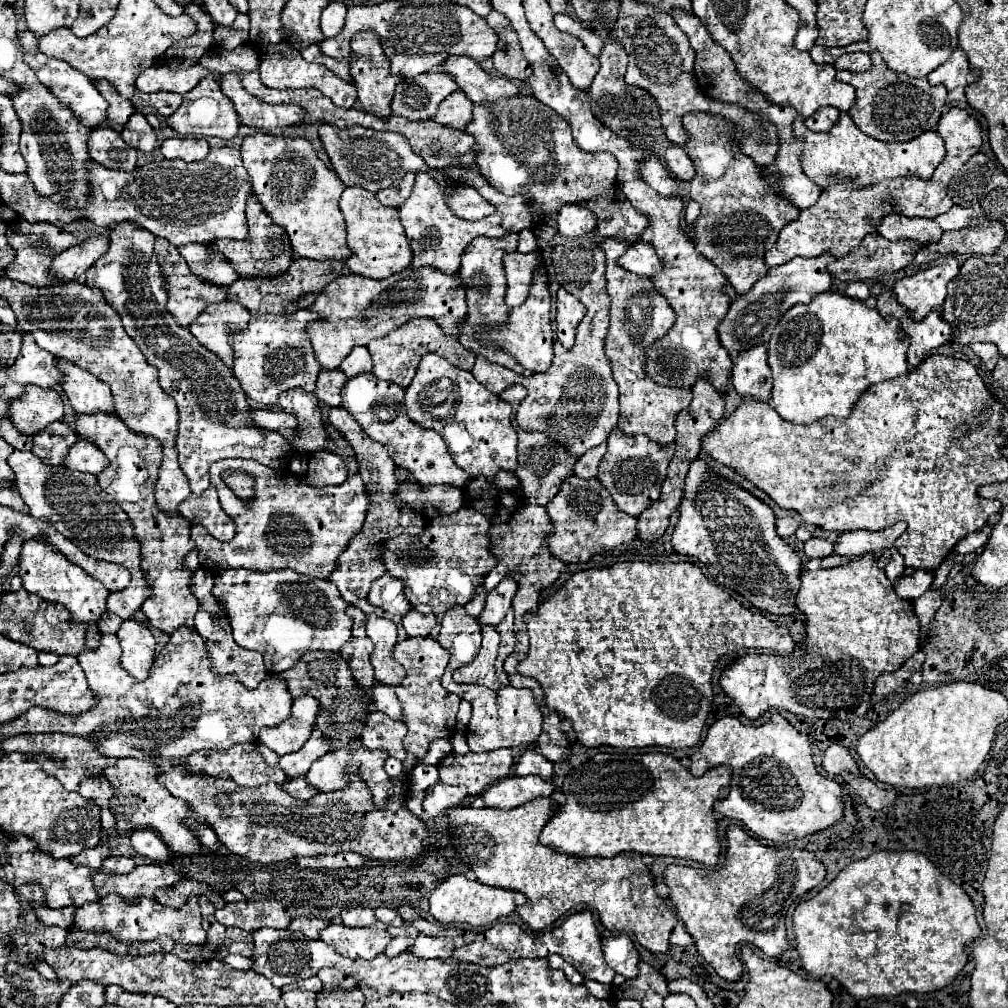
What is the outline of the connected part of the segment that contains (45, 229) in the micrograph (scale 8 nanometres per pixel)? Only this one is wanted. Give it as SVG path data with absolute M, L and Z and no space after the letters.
M13 221L7 227L7 239L11 247L15 249L15 261L5 269L5 277L27 283L33 287L47 287L47 285L57 285L59 281L49 273L49 265L55 255L61 251L77 245L77 239L71 233L65 233L63 229L51 225L51 223L27 223L27 221Z

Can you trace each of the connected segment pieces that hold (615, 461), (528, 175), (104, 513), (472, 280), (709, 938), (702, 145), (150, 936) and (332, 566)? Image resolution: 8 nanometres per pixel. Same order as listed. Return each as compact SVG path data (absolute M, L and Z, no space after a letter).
M615 429L615 433L611 433L607 439L607 453L599 465L597 479L605 489L609 489L619 511L639 517L647 507L651 507L651 503L659 499L659 491L667 475L669 459L673 459L673 451L673 445L661 447L647 435L625 435L623 431Z
M519 95L509 99L497 99L493 103L481 103L473 107L473 119L467 123L465 131L477 139L477 167L483 177L505 195L533 195L533 209L549 215L557 211L565 203L573 203L579 199L589 199L597 193L607 193L615 187L617 159L609 153L585 153L573 143L569 123L557 115L551 107L545 107L531 95Z
M13 451L9 457L9 467L15 473L15 487L31 509L33 517L53 523L53 527L61 531L67 539L77 543L77 547L81 547L85 555L119 563L129 569L131 589L111 593L107 609L111 613L117 613L121 619L129 619L135 611L139 611L143 601L151 593L145 583L145 575L139 567L139 543L133 537L133 527L129 525L127 515L113 501L113 497L99 487L97 477L81 471L69 471L63 465L59 465L57 469L49 467L41 463L31 451Z
M505 235L501 239L489 239L489 237L477 237L473 239L473 243L469 243L469 247L465 249L463 257L461 257L461 269L459 269L459 275L461 275L461 281L465 283L465 291L467 291L467 303L469 303L469 317L465 319L465 325L461 327L461 337L459 341L475 351L477 355L483 355L483 353L489 353L491 361L493 363L499 363L511 371L515 371L517 375L523 375L523 367L517 363L517 359L509 359L509 355L505 355L505 351L493 351L493 347L485 347L485 343L477 343L477 339L473 339L473 331L477 331L479 325L499 325L499 323L505 323L507 315L509 315L509 309L505 305L505 291L507 287L507 281L505 277L503 267L503 256L509 251L515 251L517 249L517 237L519 235Z
M731 825L727 831L727 861L719 871L693 869L683 865L669 865L665 869L665 885L671 889L671 903L677 909L679 919L695 939L695 945L703 959L715 969L715 973L725 981L737 981L743 975L743 963L739 959L739 945L755 945L769 957L779 957L791 945L785 929L785 915L789 907L799 901L805 893L815 889L825 879L825 867L807 849L789 847L765 847L747 831Z
M701 111L683 115L683 127L689 133L685 151L697 173L691 181L691 199L701 205L701 215L685 235L693 241L697 253L719 267L739 295L747 293L769 273L763 257L777 243L781 229L797 219L801 209L781 197L779 187L763 181L765 171L739 149L731 121Z
M105 895L101 901L85 903L75 911L75 927L85 931L103 931L113 933L117 939L125 943L133 941L153 941L163 935L193 945L205 945L205 929L201 927L201 913L199 913L199 897L193 895L187 899L187 905L181 909L165 907L155 899L137 899L137 903L125 903L119 895Z
M225 459L211 465L211 481L223 481L221 471L229 467L247 469L255 477L257 495L253 505L243 509L241 519L239 513L229 513L235 505L225 507L227 515L235 521L235 537L227 543L217 543L217 539L213 539L201 525L191 527L201 567L209 571L223 571L231 567L273 571L289 567L301 575L327 579L327 575L337 569L337 559L349 545L351 537L361 531L369 509L361 475L357 473L335 487L311 487L289 471L273 471L251 459Z

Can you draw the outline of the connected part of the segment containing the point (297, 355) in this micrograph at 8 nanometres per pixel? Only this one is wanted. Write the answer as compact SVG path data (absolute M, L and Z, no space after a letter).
M303 309L295 315L251 315L245 331L233 331L233 375L249 399L273 405L279 395L289 389L315 391L321 363L307 337L307 323L317 319L321 319L321 315Z

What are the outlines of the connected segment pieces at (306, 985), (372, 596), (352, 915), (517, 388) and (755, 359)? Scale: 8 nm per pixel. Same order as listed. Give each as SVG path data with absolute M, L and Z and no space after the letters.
M315 975L315 977L309 977L309 979L301 981L301 983L293 983L293 985L287 985L287 987L283 987L283 991L293 991L293 989L307 989L307 991L319 993L319 991L321 991L321 987L323 987L323 983L321 983L321 979Z
M389 573L373 581L367 599L371 605L377 605L393 615L405 615L411 609L407 597L403 595L403 583L399 579L393 579Z
M353 907L341 911L341 921L347 927L377 927L377 919L373 915L373 909L369 907Z
M511 385L511 387L507 387L501 393L501 399L505 399L507 403L513 406L513 414L515 415L516 409L519 407L521 401L525 399L525 395L527 395L527 391L525 391L523 385Z
M755 347L737 355L731 371L731 385L741 397L769 401L771 371L767 365L767 347Z

